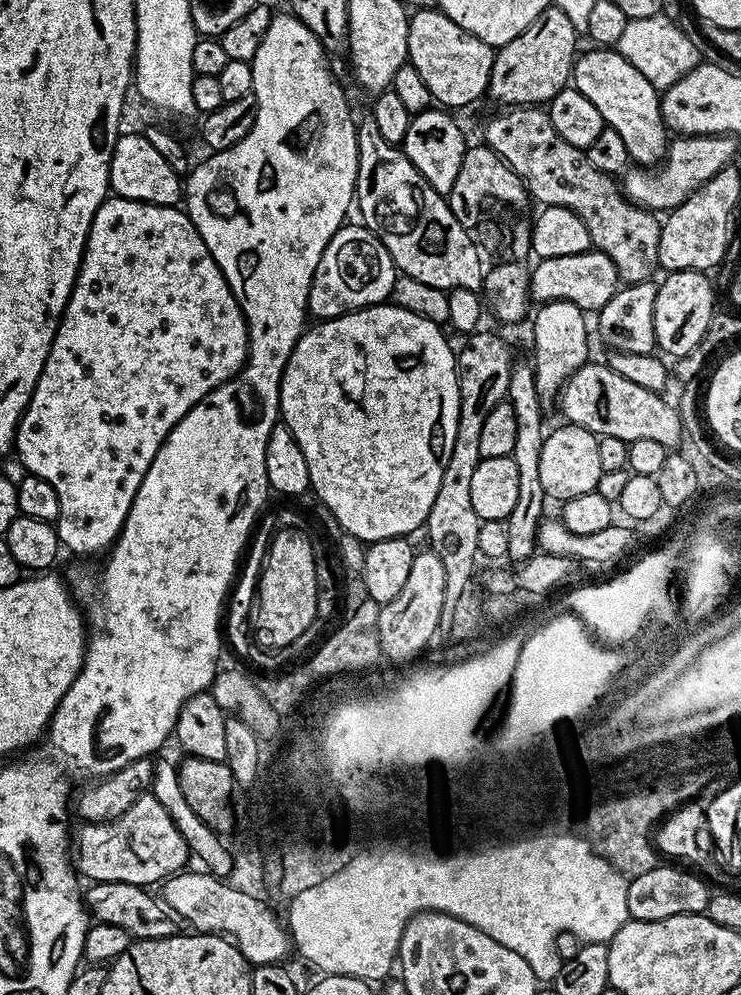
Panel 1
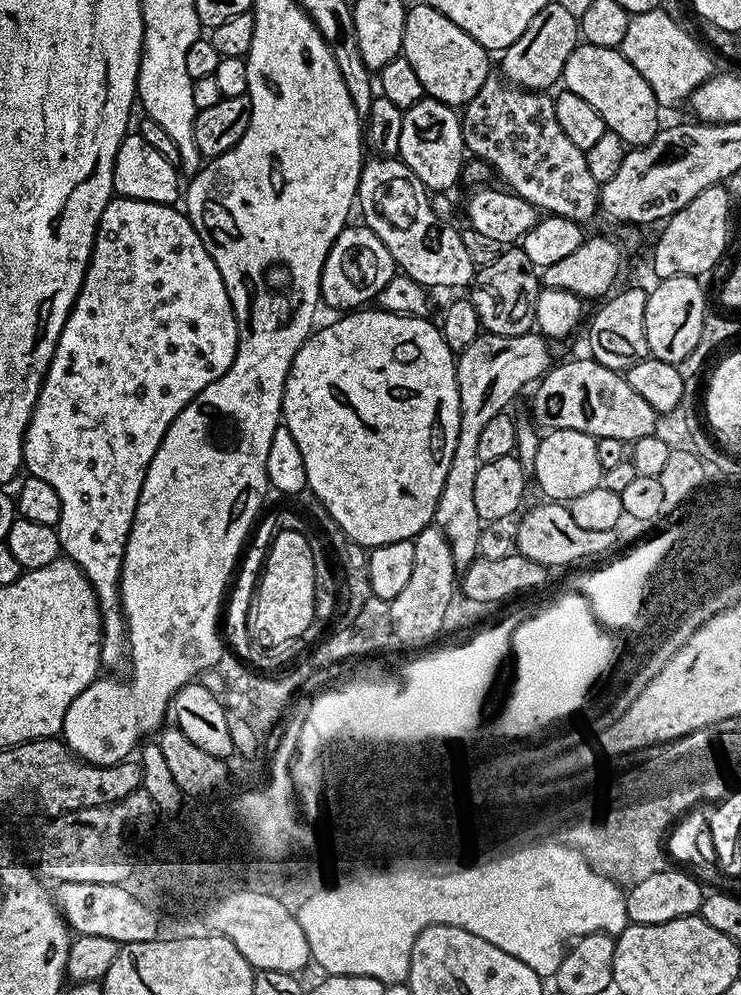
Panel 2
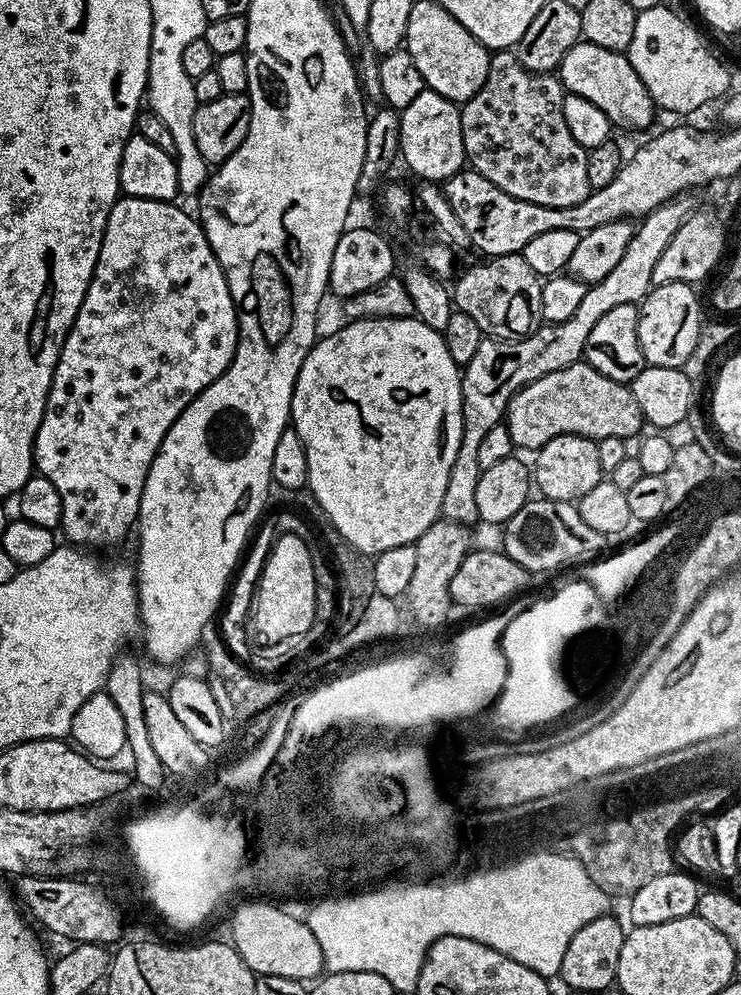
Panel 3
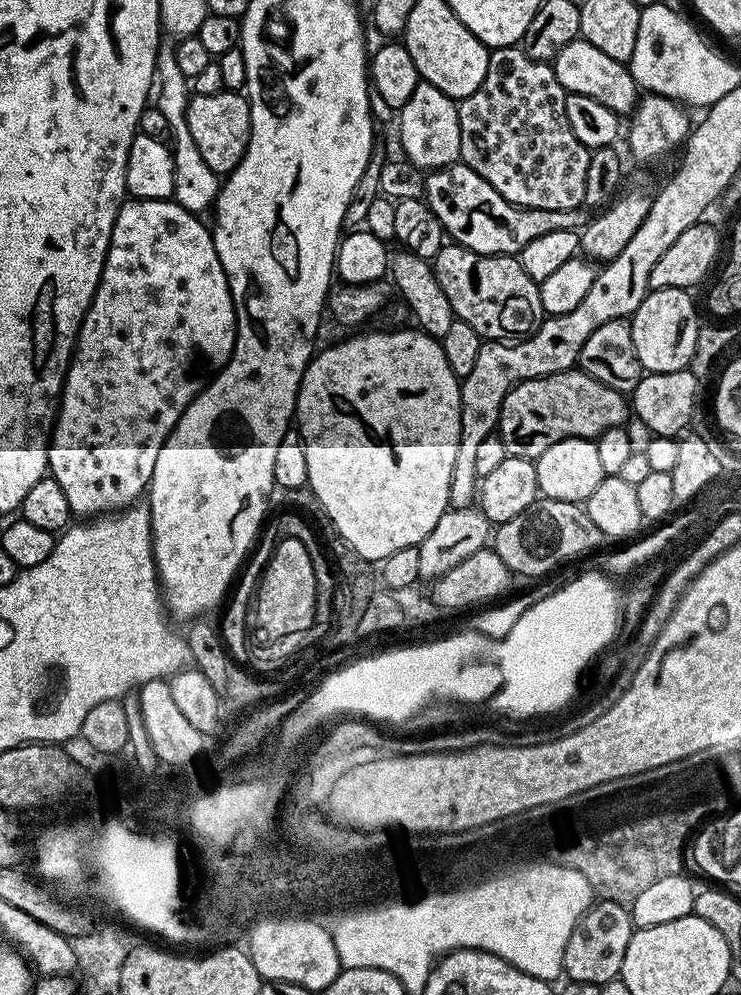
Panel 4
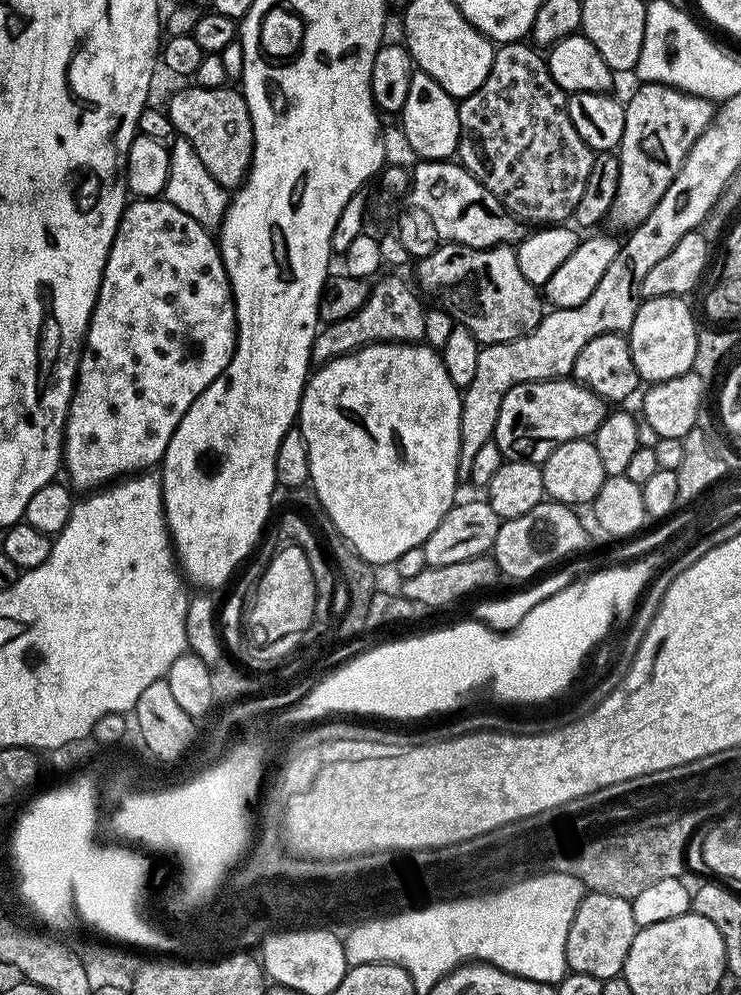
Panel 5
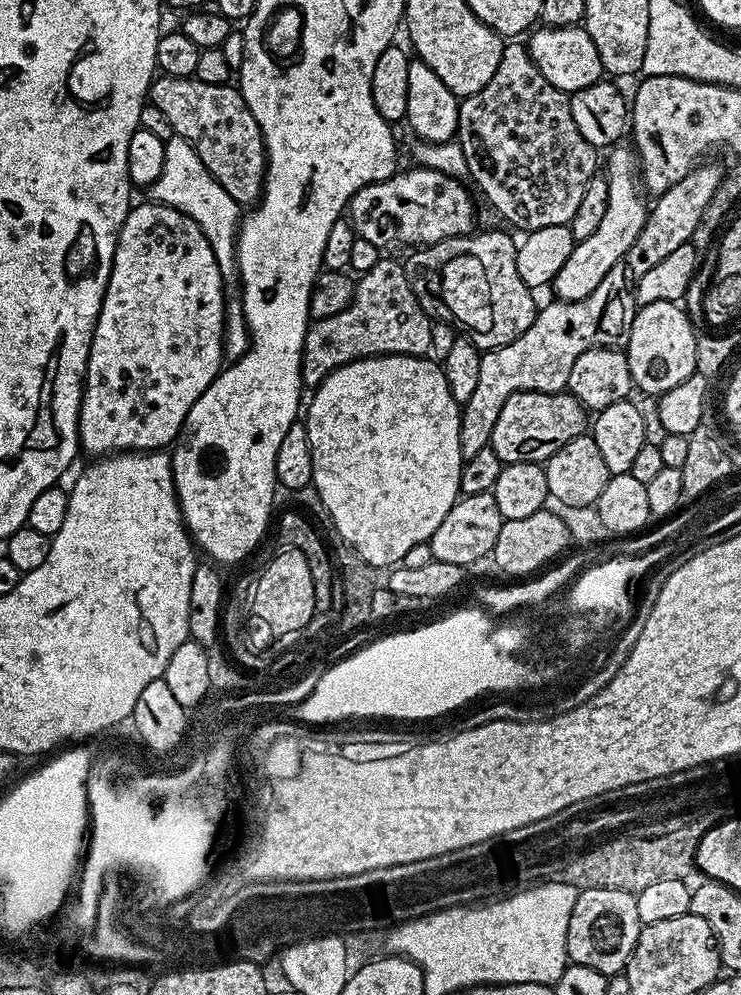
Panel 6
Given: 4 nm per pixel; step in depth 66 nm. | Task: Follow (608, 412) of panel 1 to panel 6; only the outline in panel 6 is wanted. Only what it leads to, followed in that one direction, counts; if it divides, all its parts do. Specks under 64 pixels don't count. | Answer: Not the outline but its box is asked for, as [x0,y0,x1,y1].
[490,392,586,465]

